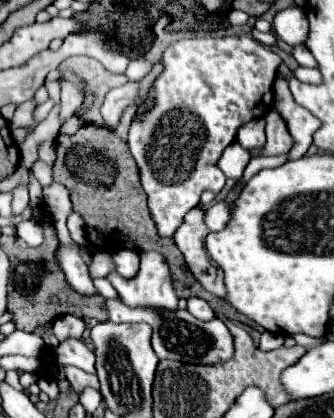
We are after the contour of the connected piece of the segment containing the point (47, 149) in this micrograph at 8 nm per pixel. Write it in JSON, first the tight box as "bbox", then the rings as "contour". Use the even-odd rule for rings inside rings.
{"bbox":[38,141,56,165],"contour":[[[46,141],[38,147],[38,156],[48,165],[53,165],[56,160],[54,142]]]}

